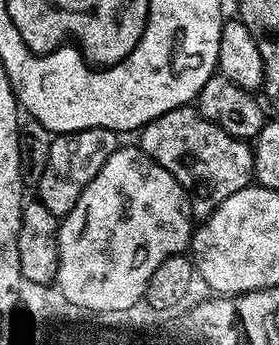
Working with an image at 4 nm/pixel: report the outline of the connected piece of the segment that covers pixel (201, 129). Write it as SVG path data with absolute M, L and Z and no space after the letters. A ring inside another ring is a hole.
M194 106L178 107L149 121L138 132L137 138L142 151L157 161L157 165L169 169L183 186L190 214L196 220L202 221L212 215L225 197L233 197L233 193L252 186L255 173L252 144L225 133L225 129L213 125L213 121L200 115Z

